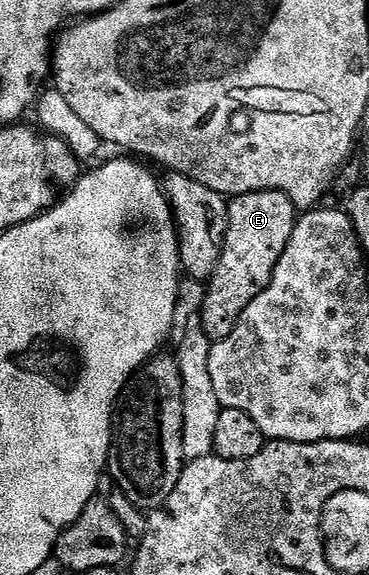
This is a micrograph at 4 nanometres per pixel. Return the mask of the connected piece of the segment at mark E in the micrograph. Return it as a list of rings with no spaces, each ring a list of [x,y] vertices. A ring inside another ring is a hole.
[[[283,192],[244,194],[233,197],[229,205],[228,230],[220,262],[205,285],[206,297],[200,309],[204,334],[208,334],[212,342],[228,338],[228,334],[236,330],[240,314],[244,314],[250,303],[260,298],[260,294],[272,282],[276,262],[280,262],[280,254],[284,254],[296,223],[294,204]]]

